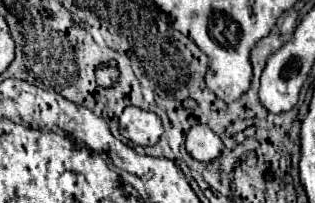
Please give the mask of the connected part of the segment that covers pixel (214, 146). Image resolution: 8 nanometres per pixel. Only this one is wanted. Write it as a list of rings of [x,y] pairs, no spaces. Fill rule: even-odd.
[[[196,124],[186,134],[186,150],[192,158],[200,162],[210,162],[218,158],[218,154],[224,150],[224,144],[212,128],[208,128],[206,124]]]

